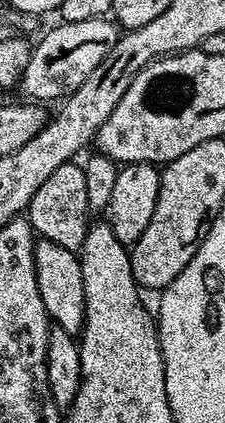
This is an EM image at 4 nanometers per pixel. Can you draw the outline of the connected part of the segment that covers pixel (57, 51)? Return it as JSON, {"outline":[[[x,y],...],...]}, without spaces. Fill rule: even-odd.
{"outline":[[[100,17],[87,19],[89,25],[80,25],[79,22],[65,22],[69,29],[62,29],[59,23],[54,24],[55,33],[49,29],[53,37],[40,38],[39,43],[33,45],[31,63],[27,63],[25,74],[20,77],[19,88],[26,93],[26,98],[37,103],[50,103],[58,97],[64,99],[73,93],[103,63],[101,53],[109,54],[112,45],[109,44],[109,26],[114,22],[109,20],[106,25],[97,25]]]}

